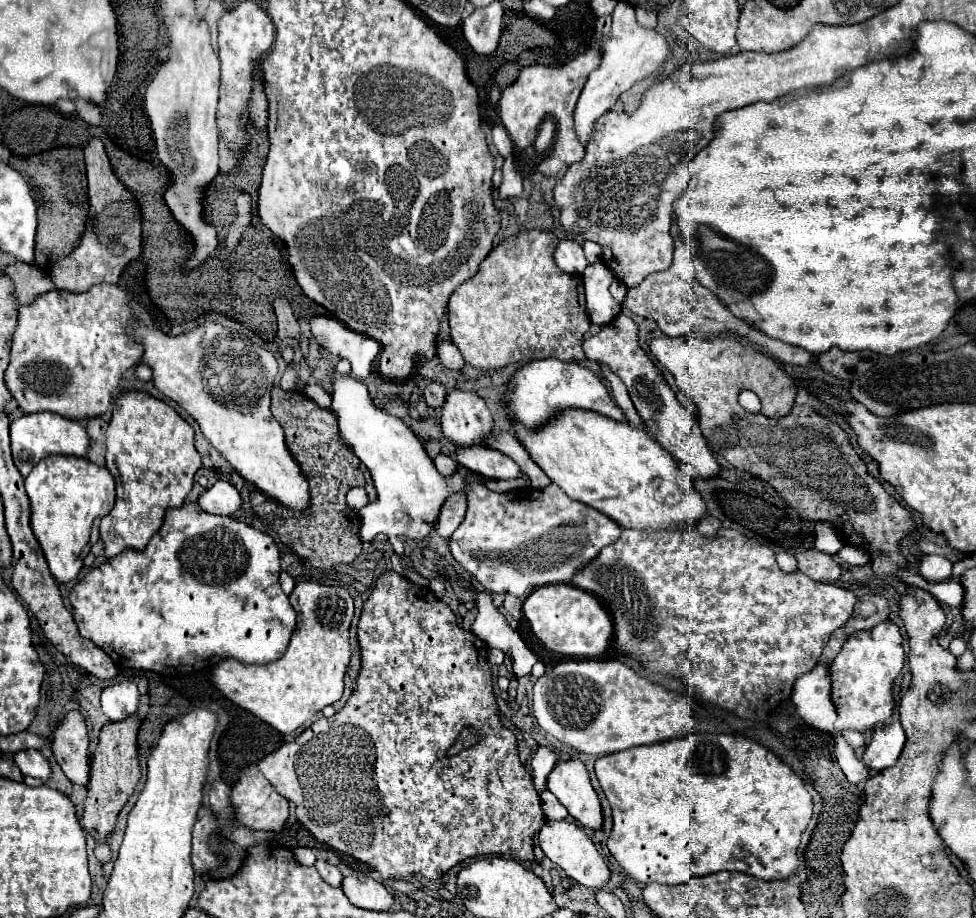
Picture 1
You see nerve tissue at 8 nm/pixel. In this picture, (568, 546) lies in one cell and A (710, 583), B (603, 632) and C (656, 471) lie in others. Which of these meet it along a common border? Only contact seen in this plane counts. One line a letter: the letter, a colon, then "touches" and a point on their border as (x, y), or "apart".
A: touches (597, 555)
B: touches (549, 584)
C: touches (588, 505)

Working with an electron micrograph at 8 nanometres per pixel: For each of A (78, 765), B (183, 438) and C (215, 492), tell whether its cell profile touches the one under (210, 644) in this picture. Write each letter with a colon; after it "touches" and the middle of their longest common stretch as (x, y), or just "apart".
A: apart
B: touches (150, 537)
C: touches (211, 513)

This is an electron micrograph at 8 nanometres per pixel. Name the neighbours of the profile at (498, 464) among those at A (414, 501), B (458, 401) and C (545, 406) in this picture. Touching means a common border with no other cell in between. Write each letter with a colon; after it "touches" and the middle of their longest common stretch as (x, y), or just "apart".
A: touches (465, 468)
B: touches (470, 445)
C: apart

